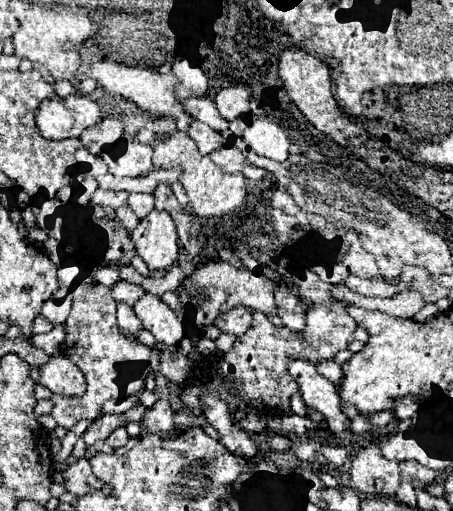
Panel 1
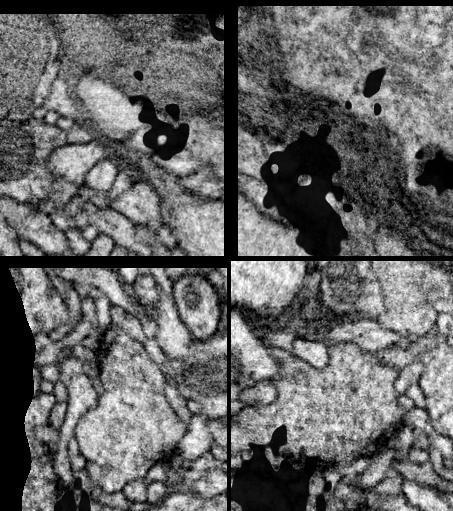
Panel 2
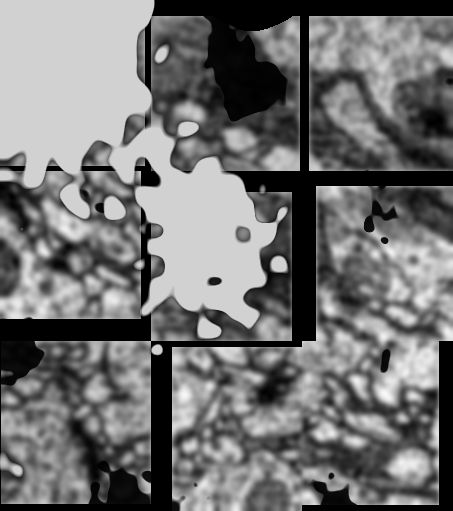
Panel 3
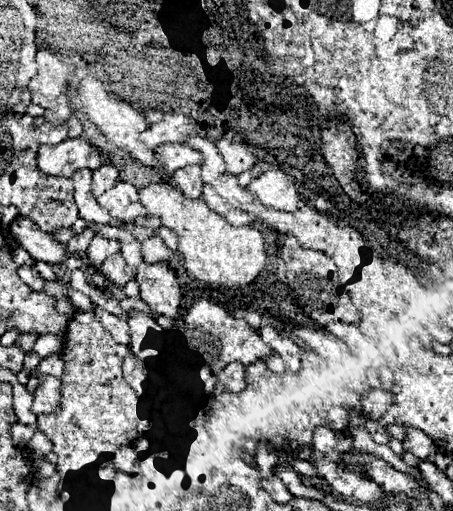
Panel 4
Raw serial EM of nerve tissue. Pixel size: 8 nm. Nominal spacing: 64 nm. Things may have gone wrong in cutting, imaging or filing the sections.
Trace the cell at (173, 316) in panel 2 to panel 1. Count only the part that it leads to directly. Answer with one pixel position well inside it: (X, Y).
(161, 322)

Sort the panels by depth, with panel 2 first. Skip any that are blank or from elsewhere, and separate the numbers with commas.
2, 4, 3, 1

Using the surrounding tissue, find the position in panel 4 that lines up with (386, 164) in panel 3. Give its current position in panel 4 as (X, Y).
(355, 193)

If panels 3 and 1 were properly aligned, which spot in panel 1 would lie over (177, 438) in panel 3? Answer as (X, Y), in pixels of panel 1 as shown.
(110, 411)

